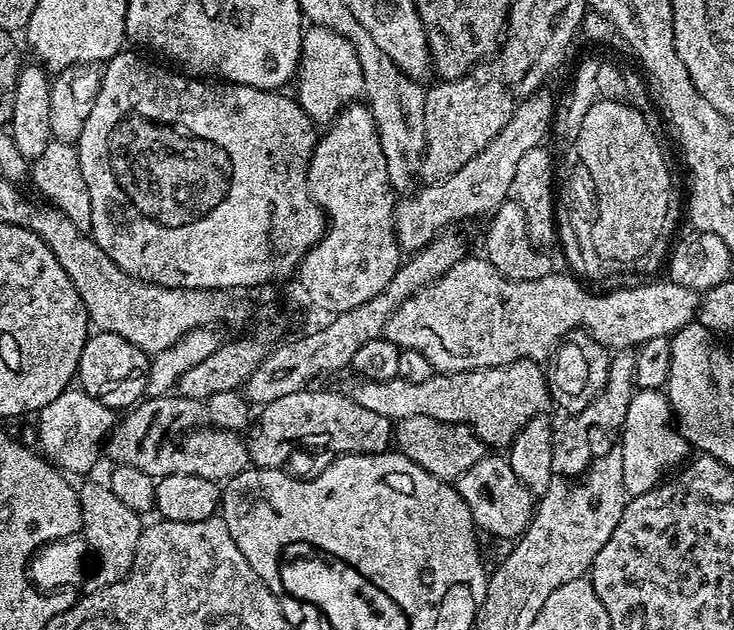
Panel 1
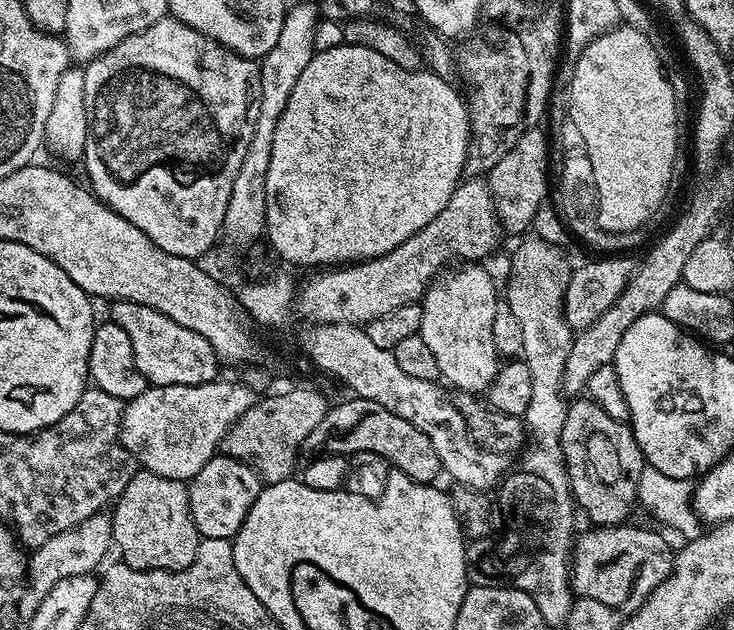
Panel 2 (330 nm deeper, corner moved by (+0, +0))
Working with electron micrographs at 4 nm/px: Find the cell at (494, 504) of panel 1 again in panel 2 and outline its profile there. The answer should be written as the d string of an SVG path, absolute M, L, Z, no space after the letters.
M592 526L589 527L589 532L582 531L575 537L574 547L572 550L572 591L577 597L585 596L586 598L594 598L594 602L603 602L605 606L620 610L623 609L625 613L631 614L636 611L646 602L651 592L664 579L672 574L674 548L668 545L668 540L663 536L663 531L655 532L652 528L628 528L629 526Z

